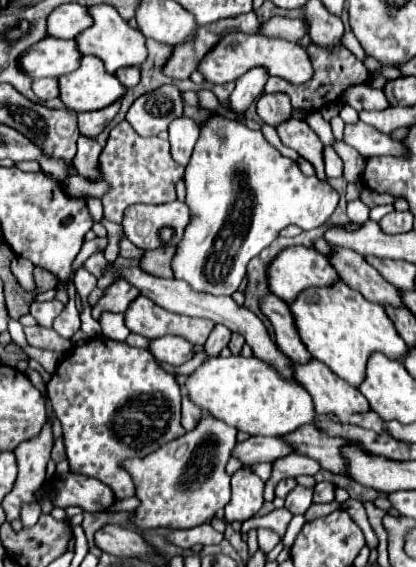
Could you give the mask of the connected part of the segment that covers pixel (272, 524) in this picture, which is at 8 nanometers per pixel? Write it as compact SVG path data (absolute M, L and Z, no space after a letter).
M273 509L271 513L263 516L255 516L249 521L242 523L241 534L247 534L250 529L259 529L259 527L267 527L267 529L273 529L279 537L285 535L287 531L287 525L291 521L291 513L287 509Z

